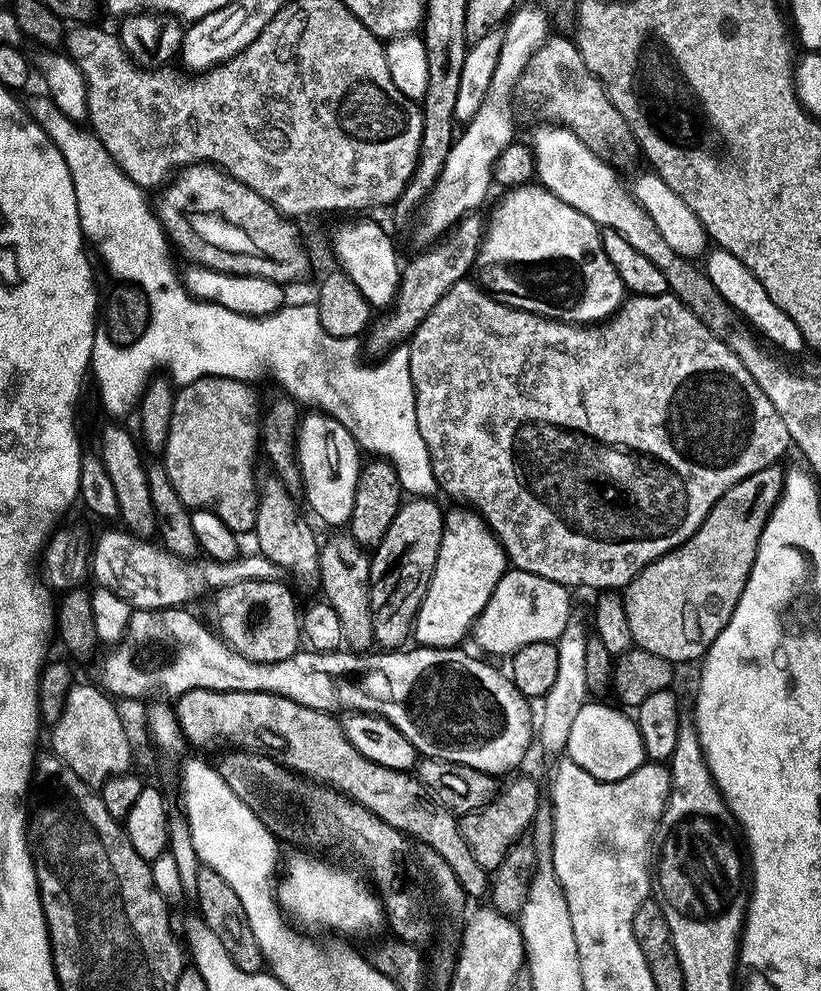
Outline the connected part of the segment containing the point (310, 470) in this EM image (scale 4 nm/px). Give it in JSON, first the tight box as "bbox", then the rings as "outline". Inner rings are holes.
{"bbox":[298,411,362,530],"outline":[[[313,411],[313,416],[308,416],[298,424],[298,455],[300,457],[300,472],[304,476],[303,495],[308,496],[312,512],[324,524],[329,524],[332,530],[340,530],[351,525],[354,514],[355,502],[358,498],[358,486],[362,475],[362,449],[357,444],[350,430],[340,425],[334,418],[324,415],[323,412]]]}

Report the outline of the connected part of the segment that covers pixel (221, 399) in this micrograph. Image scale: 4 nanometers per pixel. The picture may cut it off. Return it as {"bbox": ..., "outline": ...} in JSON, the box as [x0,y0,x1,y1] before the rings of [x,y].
{"bbox":[162,377,262,533],"outline":[[[206,377],[181,387],[176,394],[174,418],[170,422],[168,448],[162,454],[174,490],[189,510],[209,512],[230,531],[255,533],[258,522],[260,489],[256,478],[256,452],[262,448],[262,404],[256,401],[256,388],[251,383],[226,377]]]}

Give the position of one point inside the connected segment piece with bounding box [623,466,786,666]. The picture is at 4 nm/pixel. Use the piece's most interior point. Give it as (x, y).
(677, 608)

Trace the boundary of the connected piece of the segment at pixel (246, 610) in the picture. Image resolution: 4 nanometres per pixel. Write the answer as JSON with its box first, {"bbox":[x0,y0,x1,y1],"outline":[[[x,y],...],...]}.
{"bbox":[216,581,302,664],"outline":[[[248,581],[241,582],[237,585],[230,586],[229,588],[219,589],[216,600],[216,620],[220,623],[218,627],[219,635],[222,637],[225,644],[228,645],[232,651],[236,652],[242,658],[250,662],[258,664],[277,664],[278,662],[286,662],[286,658],[290,658],[295,652],[301,651],[302,648],[302,608],[296,605],[296,596],[287,588],[287,583],[280,583],[278,581]]]}

